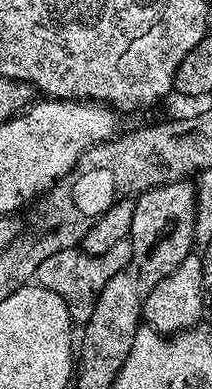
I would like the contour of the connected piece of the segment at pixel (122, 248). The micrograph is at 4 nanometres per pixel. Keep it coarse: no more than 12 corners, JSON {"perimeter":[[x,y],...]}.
{"perimeter":[[124,239],[102,255],[63,249],[39,265],[42,287],[58,291],[84,325],[103,285],[129,263]]}

